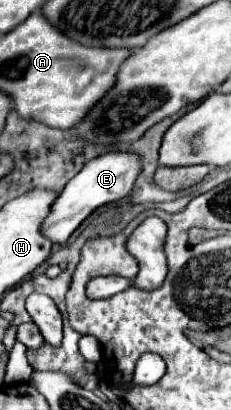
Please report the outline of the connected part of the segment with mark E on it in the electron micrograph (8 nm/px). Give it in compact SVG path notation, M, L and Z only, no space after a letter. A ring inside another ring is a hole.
M105 153L101 157L91 159L57 195L53 205L49 207L49 215L45 223L41 223L41 233L51 239L51 243L67 243L71 233L81 225L81 221L95 211L97 207L123 199L131 193L133 183L141 171L141 159L133 153Z

